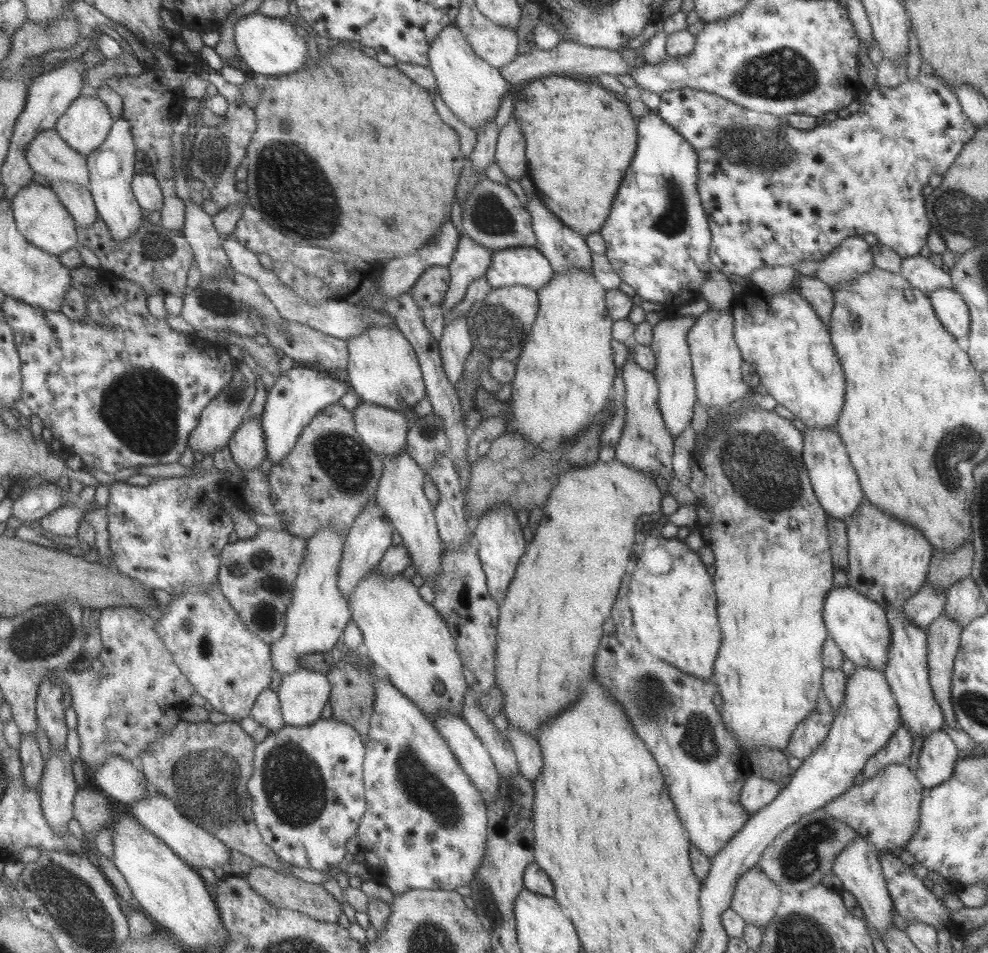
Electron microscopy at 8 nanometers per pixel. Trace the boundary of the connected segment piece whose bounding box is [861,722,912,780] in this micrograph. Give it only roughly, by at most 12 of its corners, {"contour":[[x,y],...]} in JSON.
{"contour":[[901,722],[885,746],[867,759],[864,780],[888,764],[905,763],[912,736]]}

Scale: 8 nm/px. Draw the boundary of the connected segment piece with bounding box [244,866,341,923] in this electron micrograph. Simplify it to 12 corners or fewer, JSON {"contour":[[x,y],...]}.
{"contour":[[254,866],[244,879],[270,906],[338,922],[322,885]]}

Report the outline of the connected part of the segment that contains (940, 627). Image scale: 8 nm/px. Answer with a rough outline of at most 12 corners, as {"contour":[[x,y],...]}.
{"contour":[[940,614],[926,628],[928,681],[944,718],[961,627]]}

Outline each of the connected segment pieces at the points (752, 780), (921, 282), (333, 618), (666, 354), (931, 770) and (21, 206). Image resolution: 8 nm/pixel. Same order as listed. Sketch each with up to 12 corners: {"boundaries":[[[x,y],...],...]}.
{"boundaries":[[[751,774],[739,804],[750,816],[771,802],[790,776],[773,782]],[[919,254],[898,272],[926,295],[952,288],[950,276]],[[326,524],[306,551],[270,644],[280,677],[330,652],[351,619],[337,591],[344,536]],[[693,315],[660,320],[648,346],[657,406],[673,439],[696,400],[687,331]],[[941,729],[923,739],[916,779],[923,788],[945,782],[959,752]],[[33,182],[12,202],[19,231],[60,257],[79,245],[74,215]]]}

